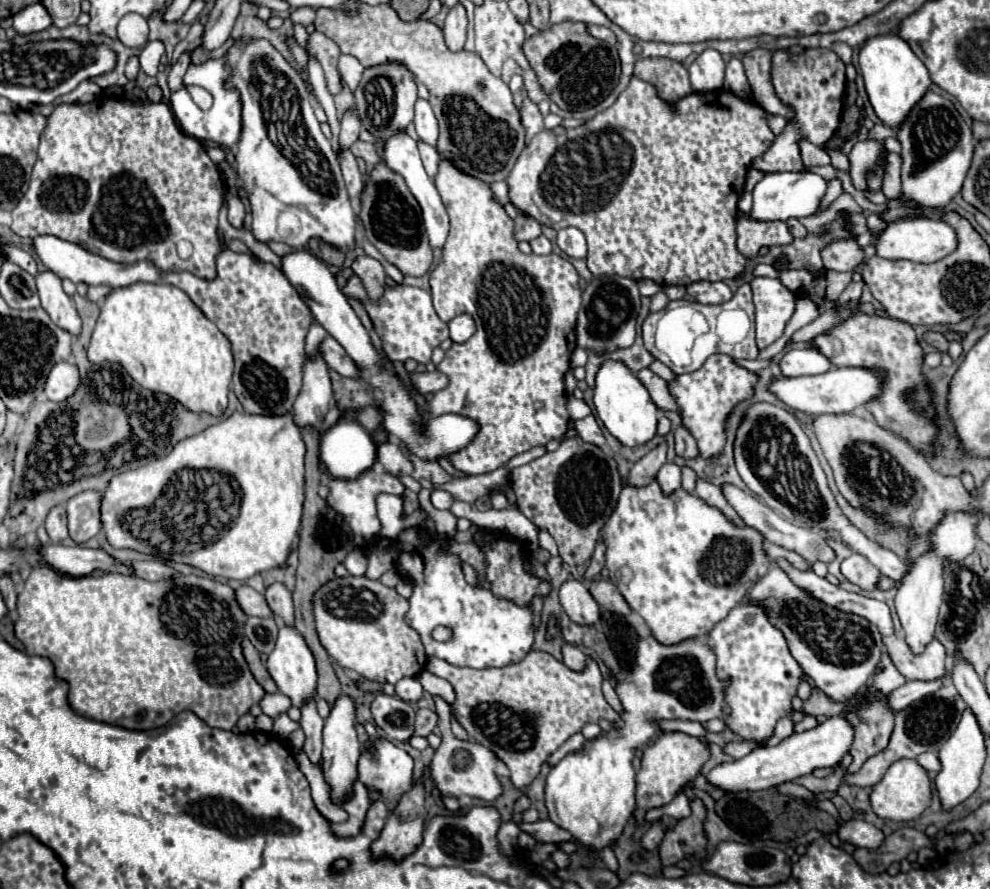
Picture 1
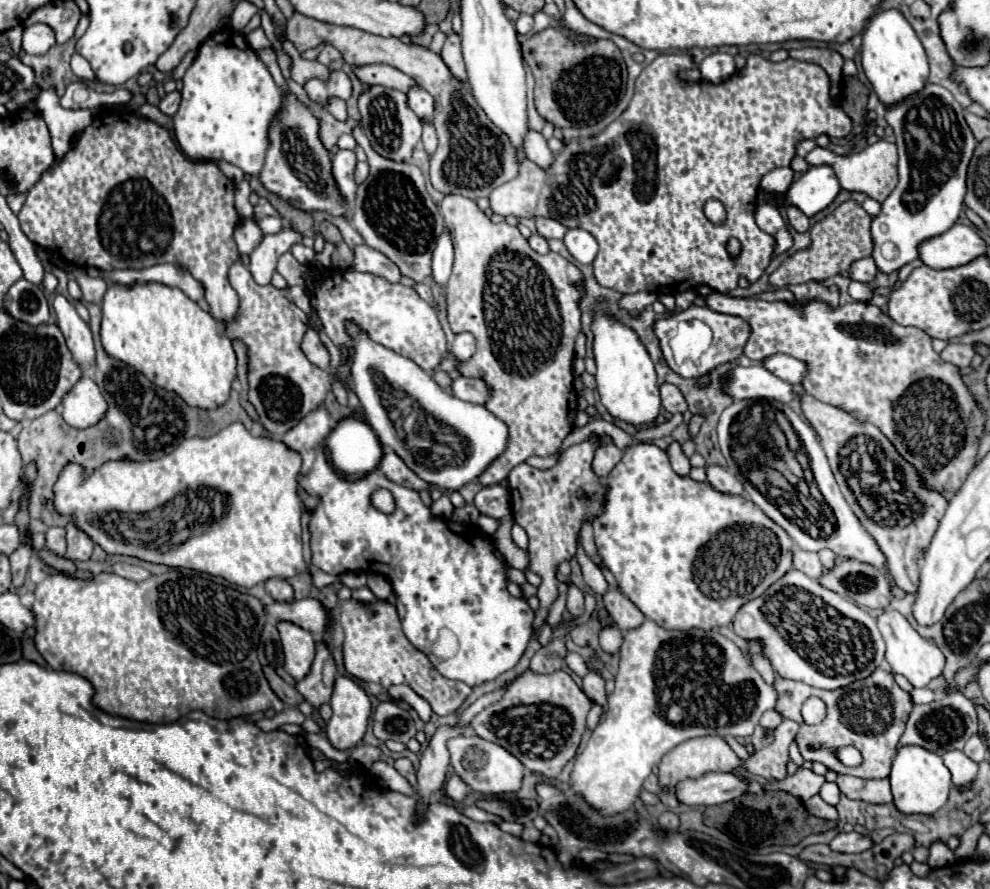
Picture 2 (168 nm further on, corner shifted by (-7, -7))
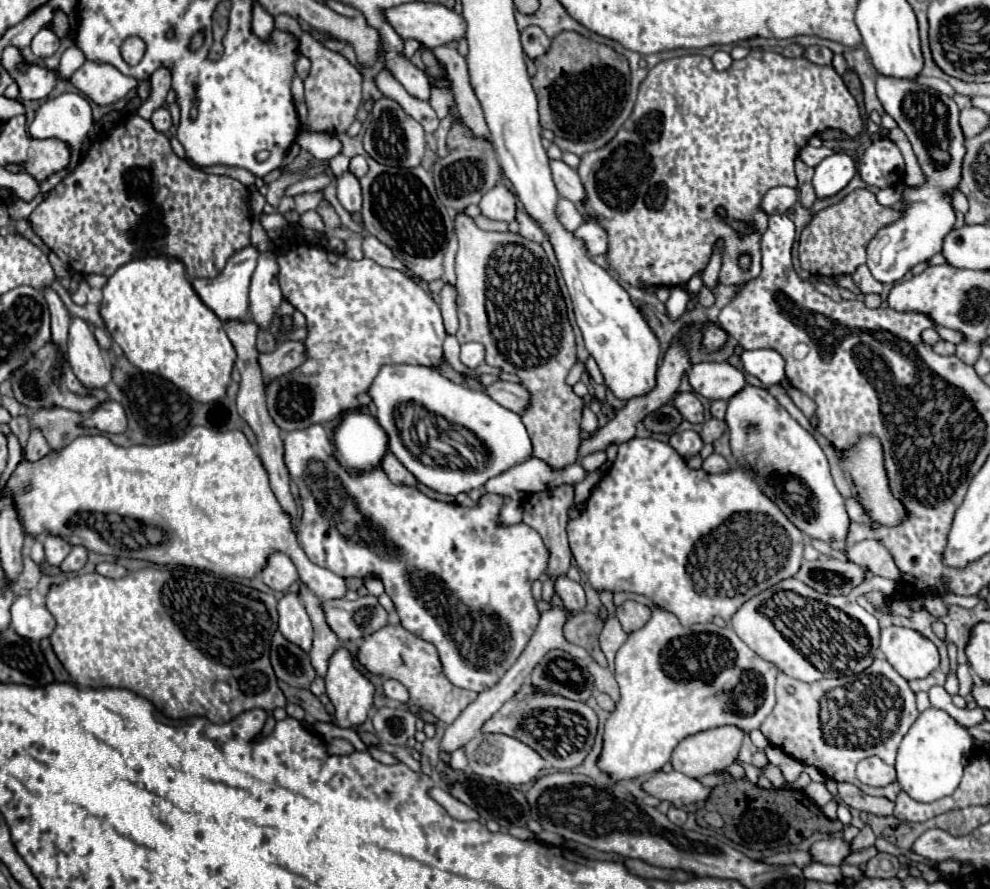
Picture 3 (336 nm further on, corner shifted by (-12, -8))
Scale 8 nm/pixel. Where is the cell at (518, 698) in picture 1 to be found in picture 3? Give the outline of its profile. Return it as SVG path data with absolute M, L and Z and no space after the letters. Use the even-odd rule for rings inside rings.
M525 683L519 693L513 695L489 721L483 725L483 733L503 733L529 745L533 751L559 771L569 771L583 763L593 747L597 733L597 715L583 701L569 701L557 697L557 693L541 693L533 685Z

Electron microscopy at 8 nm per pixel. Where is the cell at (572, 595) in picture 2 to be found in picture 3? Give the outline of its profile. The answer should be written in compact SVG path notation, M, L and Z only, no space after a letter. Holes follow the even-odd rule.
M559 577L555 581L555 589L557 589L557 595L563 599L565 607L569 611L581 611L585 607L585 591L581 587L581 583L577 581L571 581L569 577Z

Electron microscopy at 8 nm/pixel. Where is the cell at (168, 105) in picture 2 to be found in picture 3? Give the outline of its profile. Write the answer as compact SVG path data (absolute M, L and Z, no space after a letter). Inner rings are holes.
M161 107L161 109L157 109L155 113L153 113L153 117L151 117L151 123L153 123L153 127L157 129L157 131L161 131L161 133L167 133L169 129L171 129L171 113L169 113L169 109L167 107Z

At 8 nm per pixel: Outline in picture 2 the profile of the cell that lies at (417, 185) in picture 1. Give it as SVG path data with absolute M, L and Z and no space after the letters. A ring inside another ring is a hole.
M448 232L438 236L438 244L434 246L434 258L432 258L432 280L446 288L446 282L450 278L452 270L452 258L454 258L454 248Z

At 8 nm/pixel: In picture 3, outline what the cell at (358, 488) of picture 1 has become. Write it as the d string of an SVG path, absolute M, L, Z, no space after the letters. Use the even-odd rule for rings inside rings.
M311 425L309 429L297 429L285 435L285 465L291 479L299 485L303 517L299 525L299 543L307 557L339 577L381 577L385 593L393 599L401 625L423 641L437 647L443 663L445 677L463 689L485 691L493 687L503 673L517 661L525 645L529 643L539 623L539 611L531 595L531 583L547 567L549 553L537 531L519 523L513 527L499 527L497 515L503 505L501 495L485 493L477 507L461 507L455 503L433 501L417 487L395 485L387 479L383 469L359 473L355 479L335 459L333 441L323 425Z

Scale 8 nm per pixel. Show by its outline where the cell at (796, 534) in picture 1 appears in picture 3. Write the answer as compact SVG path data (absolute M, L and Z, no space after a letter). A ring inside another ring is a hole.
M717 453L709 455L703 461L703 471L707 471L707 473L727 473L729 469L731 469L731 463L725 457L717 455Z

